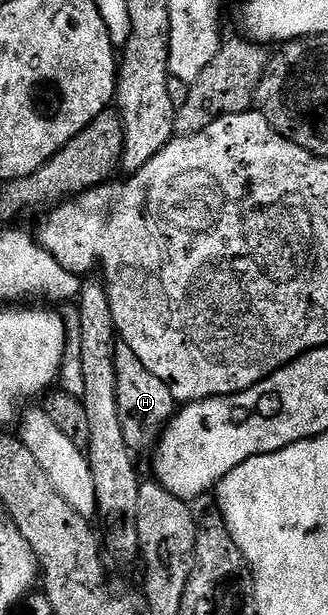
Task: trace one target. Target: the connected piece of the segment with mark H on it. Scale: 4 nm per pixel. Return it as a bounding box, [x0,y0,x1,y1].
[114,343,176,451]

